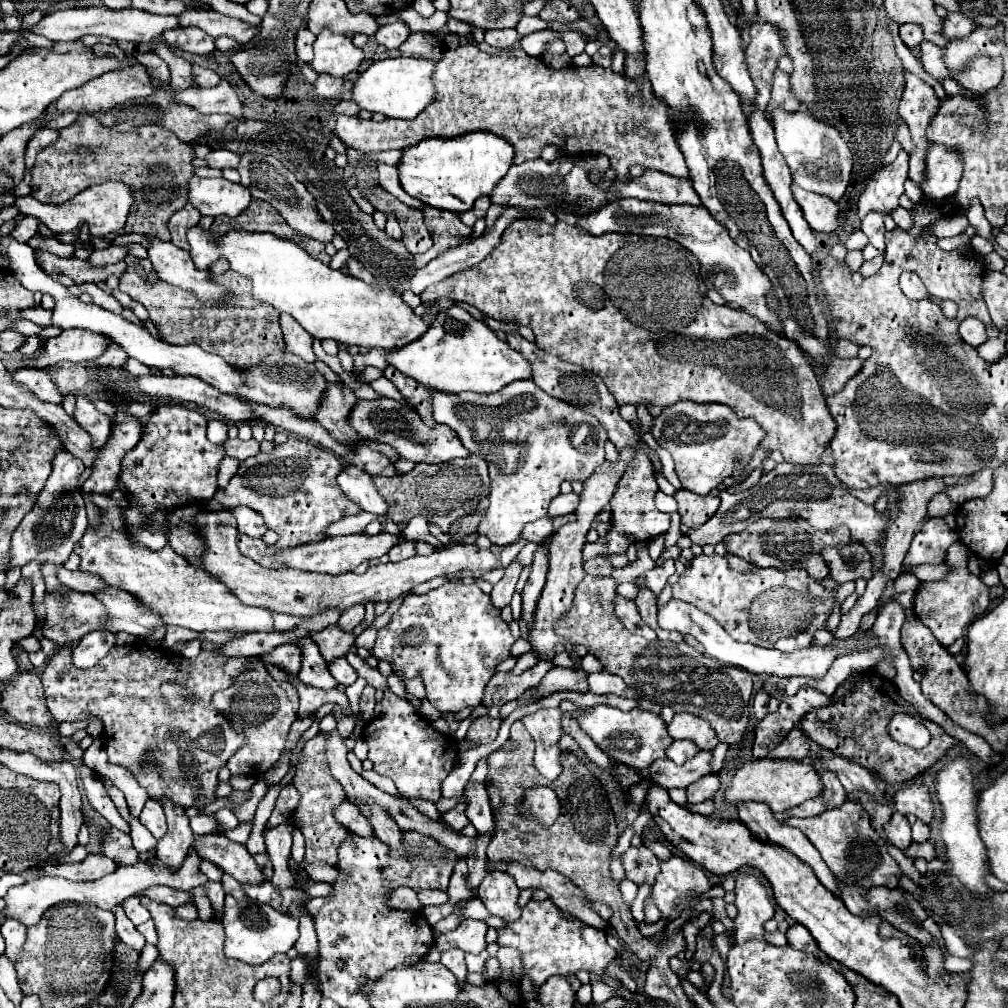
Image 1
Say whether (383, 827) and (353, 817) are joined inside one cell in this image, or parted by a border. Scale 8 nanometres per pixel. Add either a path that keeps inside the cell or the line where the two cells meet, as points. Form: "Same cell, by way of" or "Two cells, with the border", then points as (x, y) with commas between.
Two cells, with the border (359, 806), (359, 808), (366, 814), (366, 817), (370, 818), (370, 823), (374, 828), (375, 836)

